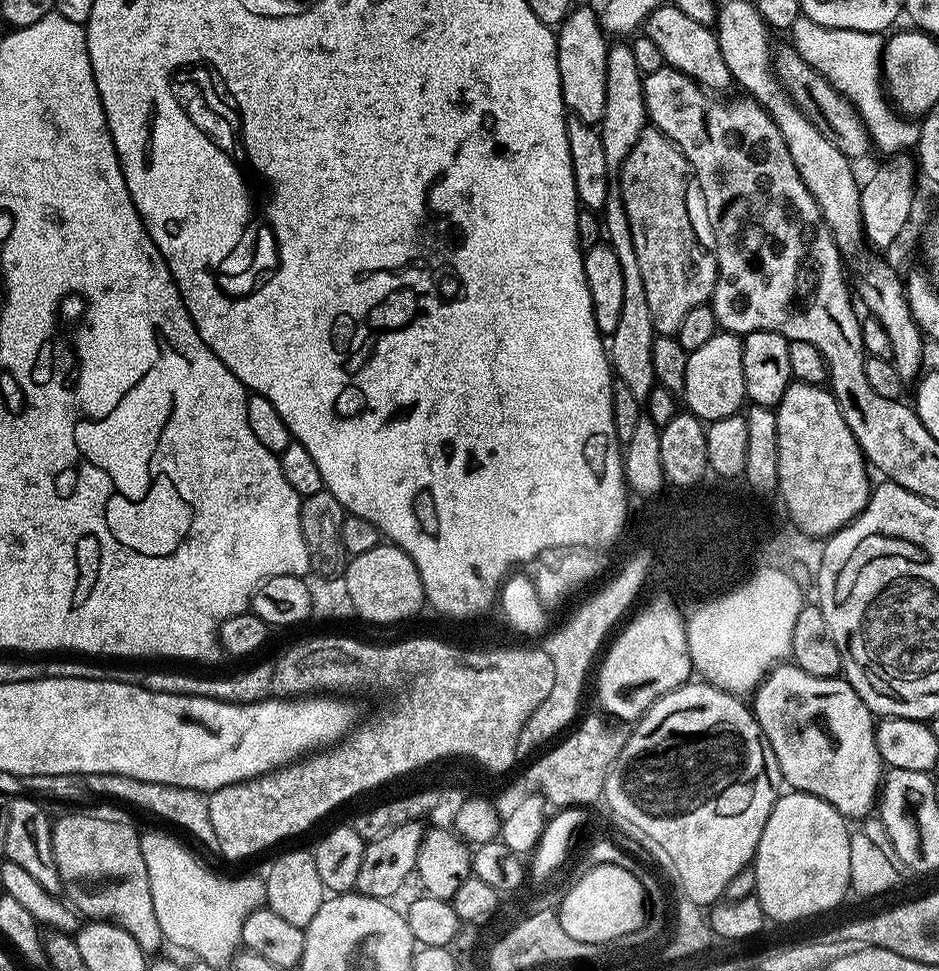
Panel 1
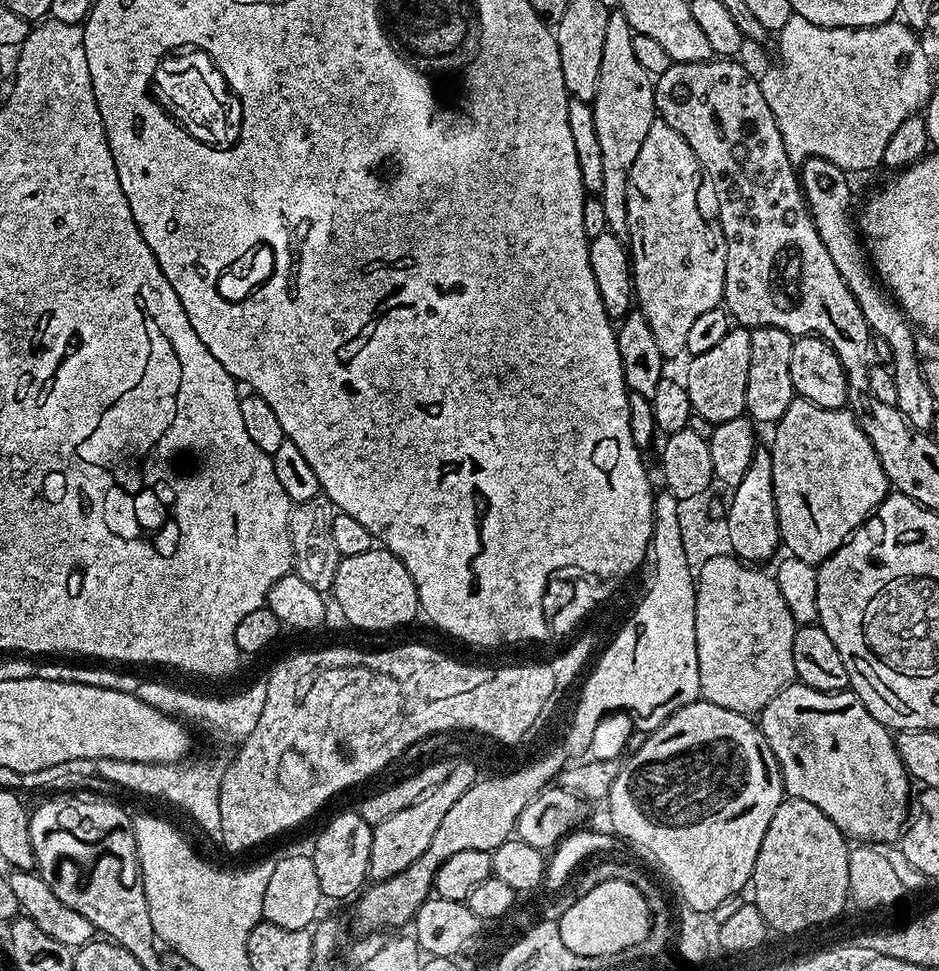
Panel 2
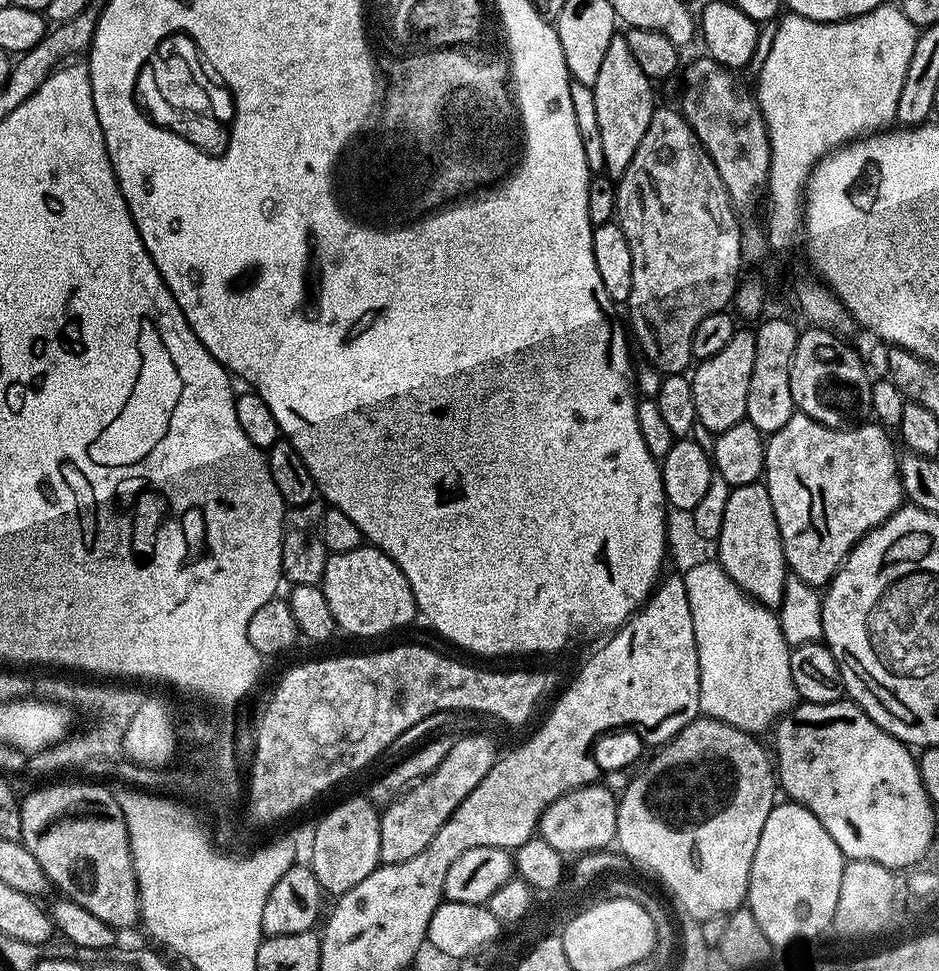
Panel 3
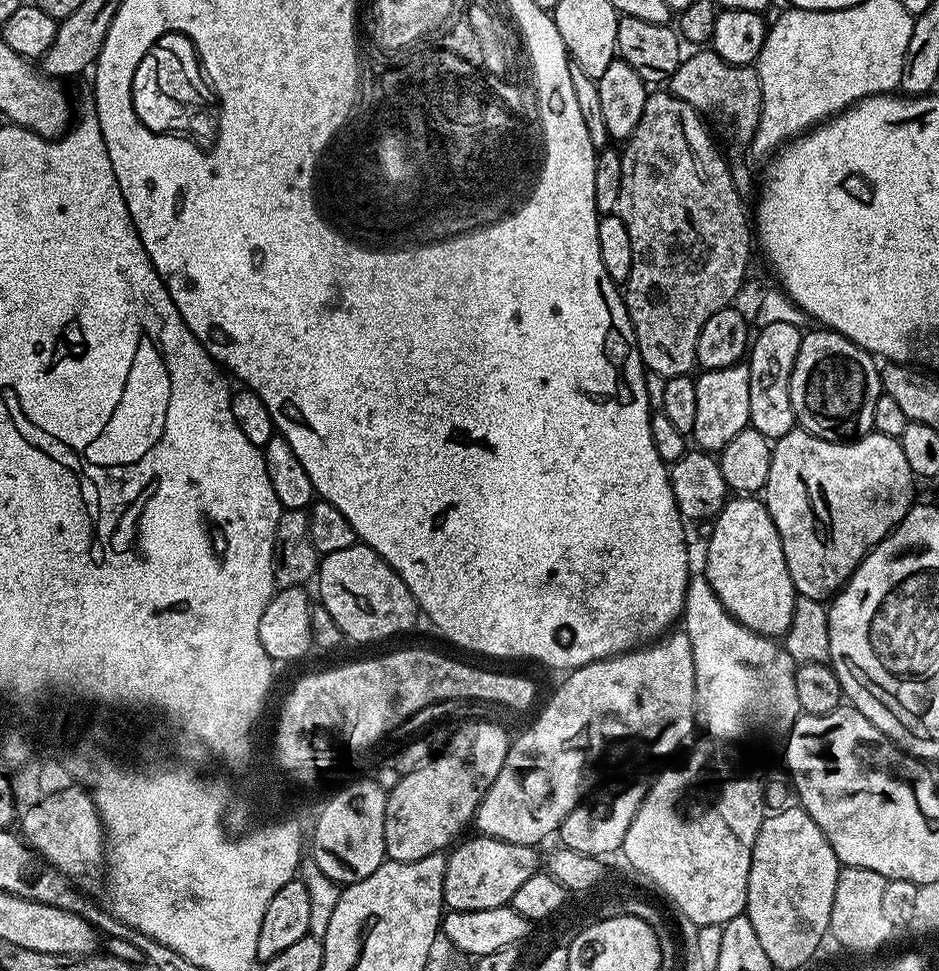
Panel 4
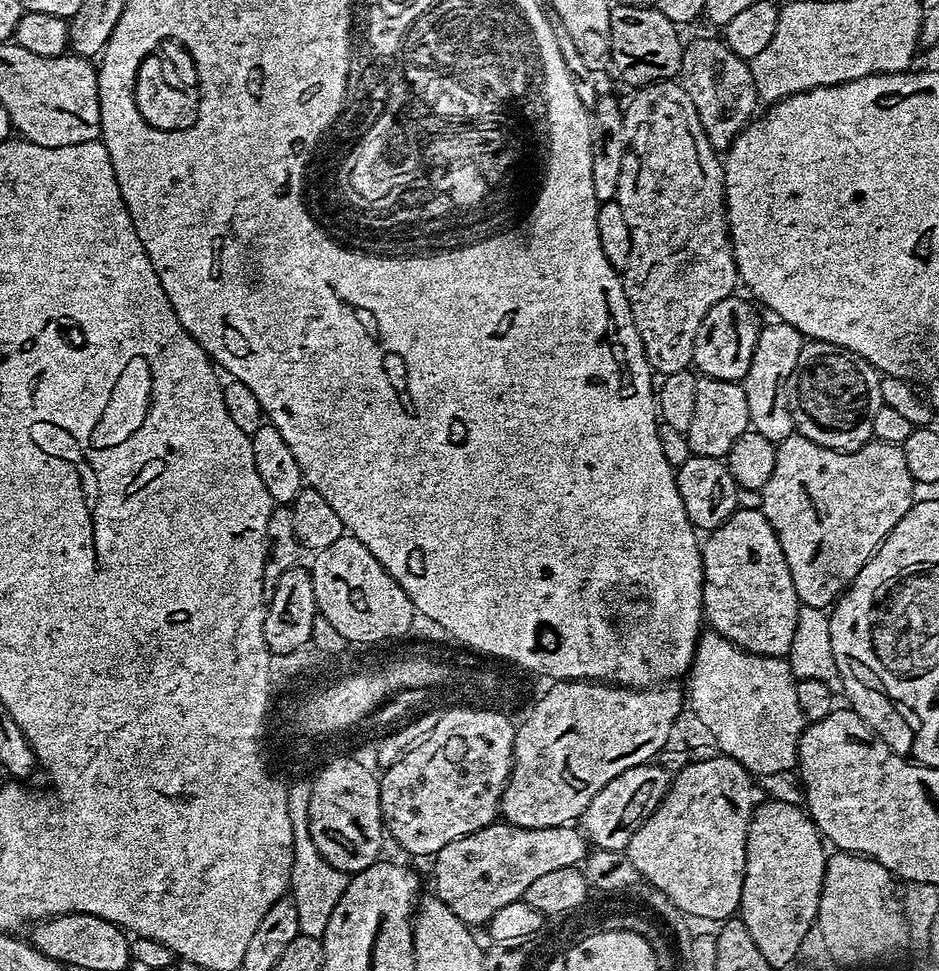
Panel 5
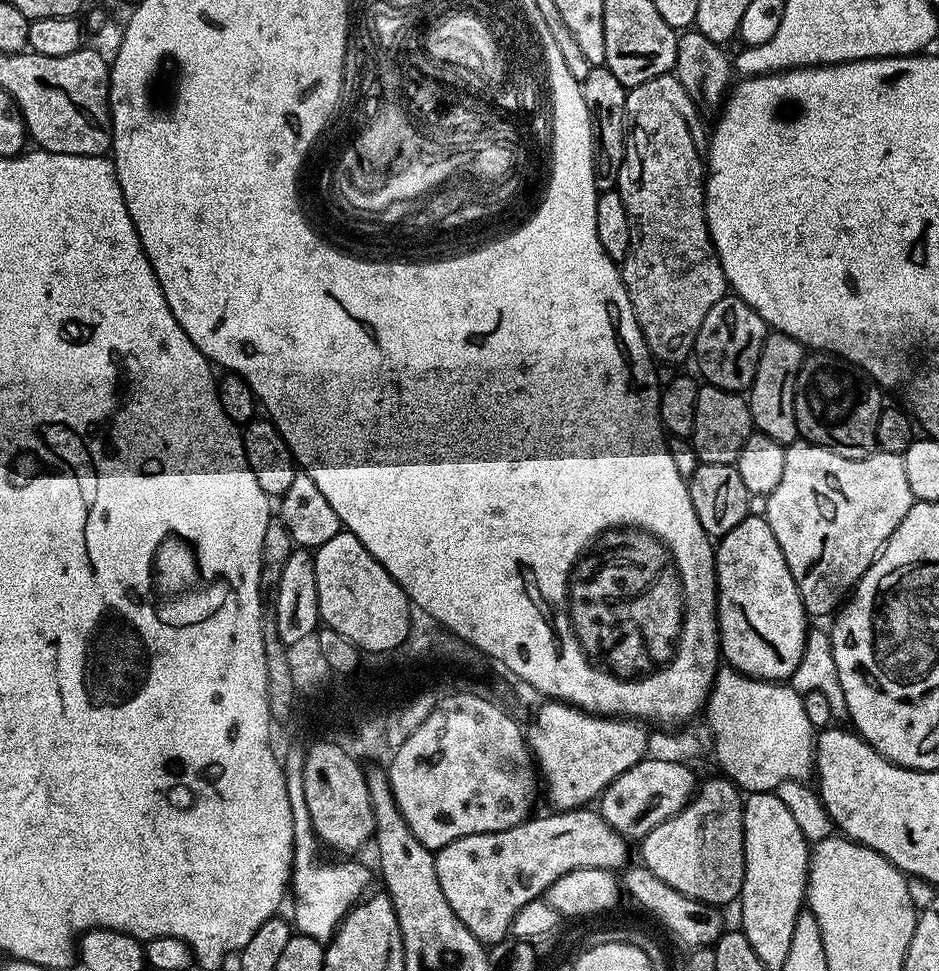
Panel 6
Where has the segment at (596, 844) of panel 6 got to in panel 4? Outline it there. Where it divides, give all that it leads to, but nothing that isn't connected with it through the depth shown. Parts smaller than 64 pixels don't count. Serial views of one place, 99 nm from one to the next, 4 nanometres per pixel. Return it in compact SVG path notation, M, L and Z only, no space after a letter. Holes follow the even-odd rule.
M479 834L473 837L465 844L457 843L446 856L444 902L453 912L505 907L514 898L518 886L522 886L542 864L542 856L531 844L511 844Z

